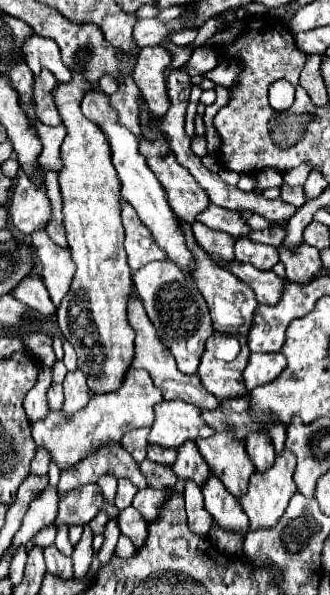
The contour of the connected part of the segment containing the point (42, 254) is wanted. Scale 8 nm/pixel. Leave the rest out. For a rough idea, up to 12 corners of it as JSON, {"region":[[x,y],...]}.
{"region":[[46,229],[32,233],[42,281],[60,305],[76,271],[70,251]]}

